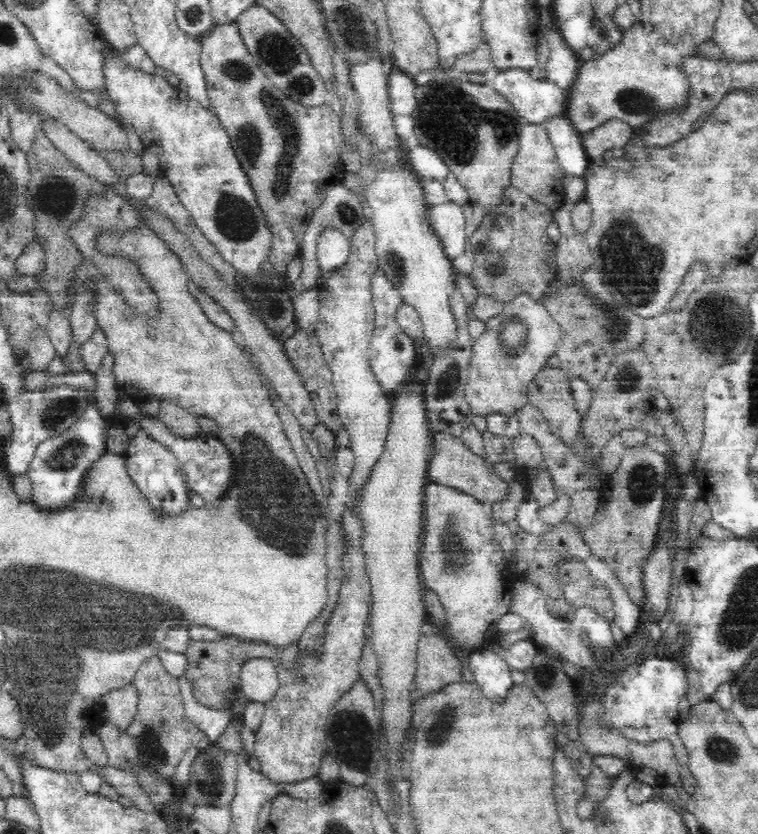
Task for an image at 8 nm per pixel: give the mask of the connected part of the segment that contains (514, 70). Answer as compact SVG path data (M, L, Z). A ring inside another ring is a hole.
M516 66L498 69L498 74L491 83L496 90L512 102L516 110L523 116L523 120L528 123L540 123L552 114L565 112L566 104L569 102L568 96L564 95L565 88L562 88L557 82L550 79L532 78L527 70Z

